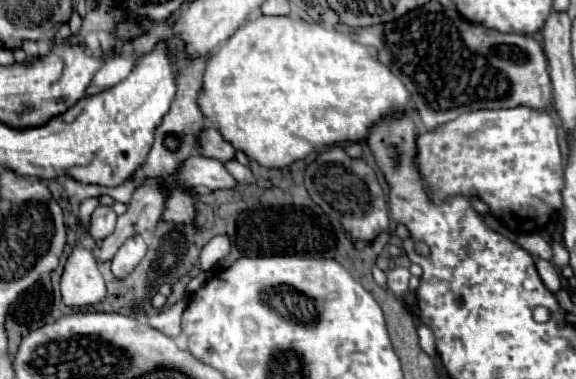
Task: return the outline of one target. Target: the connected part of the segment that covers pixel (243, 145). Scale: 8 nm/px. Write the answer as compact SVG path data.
M259 16L247 20L209 58L197 104L203 116L217 124L223 140L233 144L235 150L245 152L247 158L265 168L283 168L323 146L345 140L363 142L369 126L383 114L407 108L409 94L403 82L375 58L375 50L357 44L343 32L299 18Z

